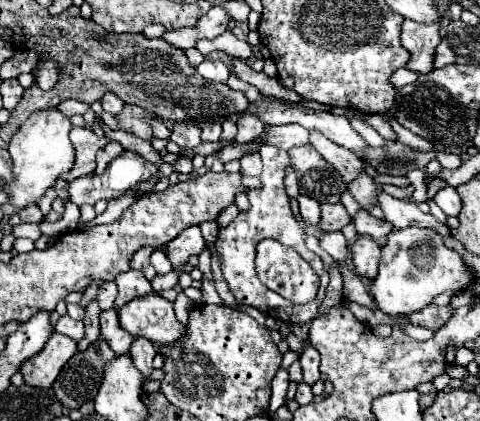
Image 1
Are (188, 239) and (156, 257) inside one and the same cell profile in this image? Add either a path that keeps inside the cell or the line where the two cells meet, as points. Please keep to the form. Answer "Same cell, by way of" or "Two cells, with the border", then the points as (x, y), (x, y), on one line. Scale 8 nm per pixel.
Two cells, with the border (167, 255), (167, 258), (169, 258), (169, 260), (171, 261), (171, 264), (173, 265), (174, 269)

